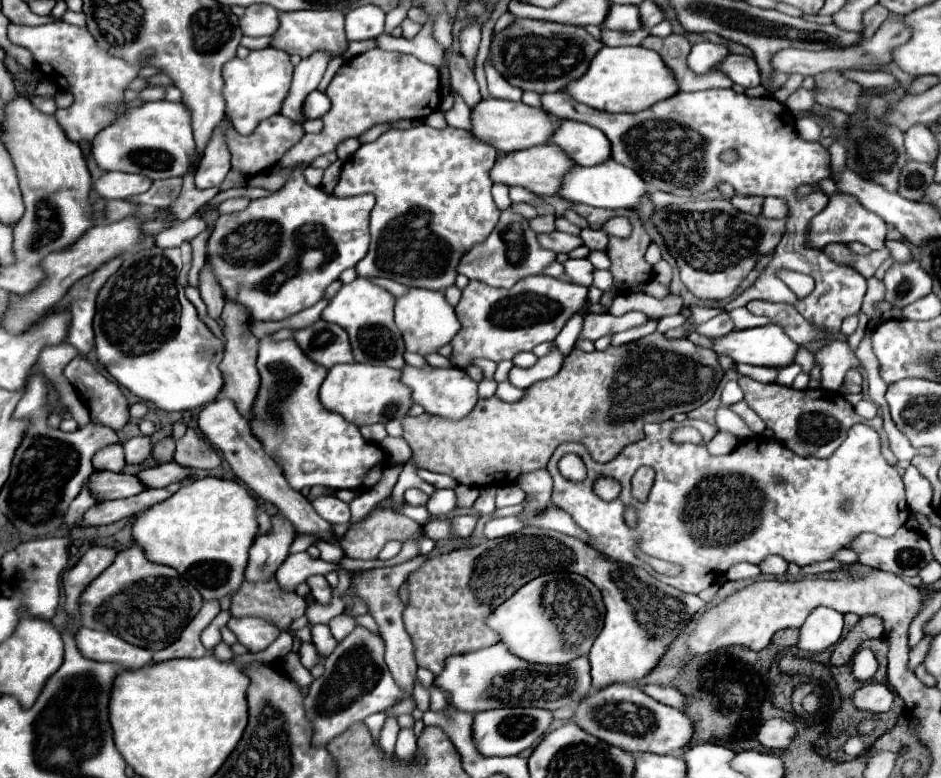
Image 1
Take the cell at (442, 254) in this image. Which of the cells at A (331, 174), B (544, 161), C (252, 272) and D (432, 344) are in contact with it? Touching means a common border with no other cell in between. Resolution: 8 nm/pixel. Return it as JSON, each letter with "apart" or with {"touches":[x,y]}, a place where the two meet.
{"A":{"touches":[338,176]},"B":{"touches":[491,169]},"C":{"touches":[370,217]},"D":{"touches":[427,288]}}

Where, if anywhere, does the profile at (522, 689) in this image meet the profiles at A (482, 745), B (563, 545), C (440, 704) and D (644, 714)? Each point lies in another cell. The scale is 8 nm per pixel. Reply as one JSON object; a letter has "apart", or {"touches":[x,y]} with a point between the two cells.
{"A":{"touches":[513,707]},"B":{"touches":[463,653]},"C":{"touches":[440,690]},"D":{"touches":[583,697]}}

